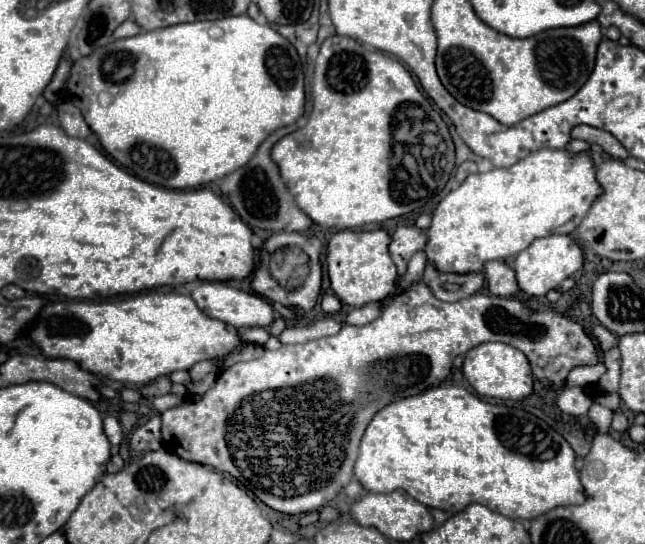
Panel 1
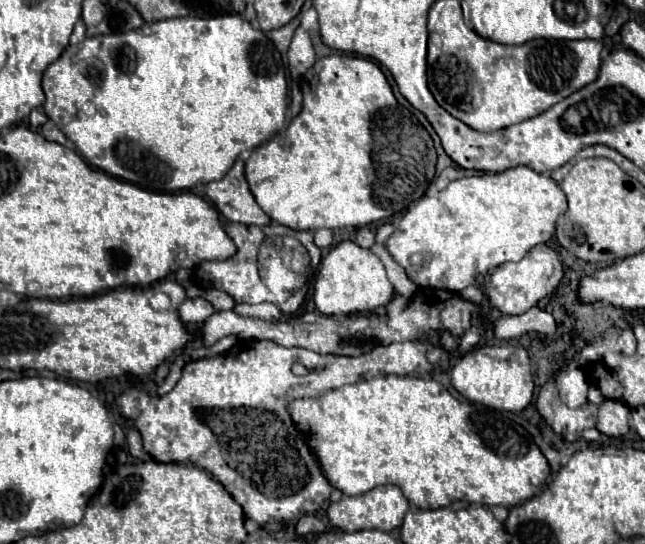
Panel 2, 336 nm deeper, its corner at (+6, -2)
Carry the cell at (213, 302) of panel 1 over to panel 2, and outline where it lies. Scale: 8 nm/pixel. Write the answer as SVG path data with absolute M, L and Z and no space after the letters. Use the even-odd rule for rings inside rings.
M194 298L194 300L184 300L178 306L178 316L184 324L192 322L192 324L202 324L208 316L214 314L214 308L210 302L206 302L204 298Z

